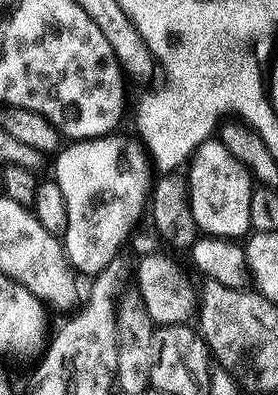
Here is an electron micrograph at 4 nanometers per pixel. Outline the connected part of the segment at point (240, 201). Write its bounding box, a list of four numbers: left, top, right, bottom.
[186,139,254,239]

